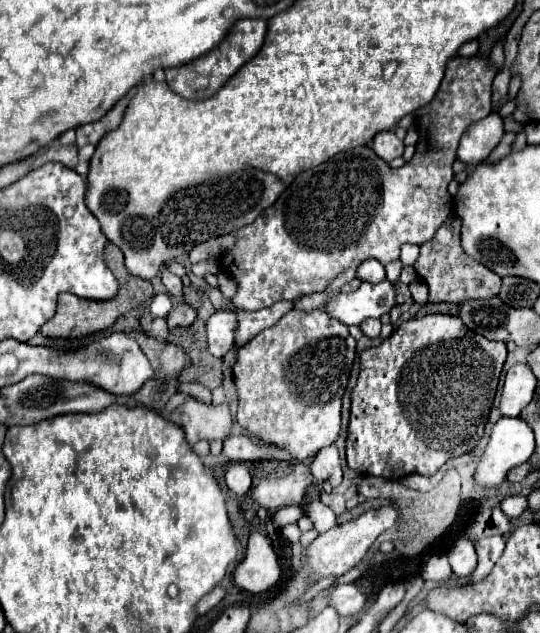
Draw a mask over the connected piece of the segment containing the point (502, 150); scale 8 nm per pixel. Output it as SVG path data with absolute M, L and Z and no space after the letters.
M505 134L505 136L501 138L501 142L495 146L495 150L489 154L489 158L487 158L485 162L495 164L495 162L499 162L501 158L505 158L505 156L511 152L511 144L513 144L513 140L515 140L515 134Z

